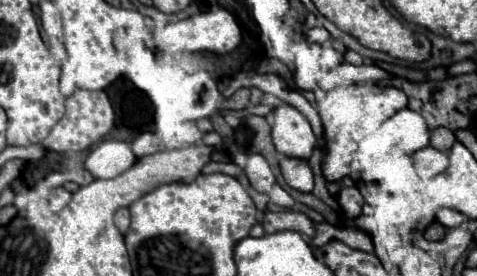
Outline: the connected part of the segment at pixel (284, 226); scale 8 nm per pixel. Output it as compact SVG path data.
M266 212L262 226L266 234L274 234L276 230L296 230L314 238L314 222L302 212Z

